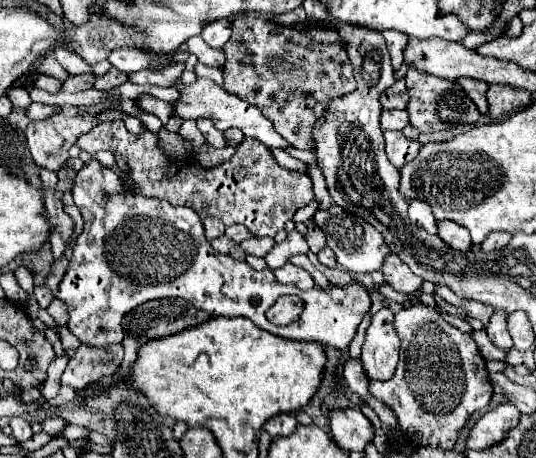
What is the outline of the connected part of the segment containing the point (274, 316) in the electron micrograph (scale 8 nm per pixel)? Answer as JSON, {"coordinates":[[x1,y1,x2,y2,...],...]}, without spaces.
{"coordinates":[[282,296,266,312,266,318,278,326,288,326,300,318,304,308,301,299,292,296]]}

